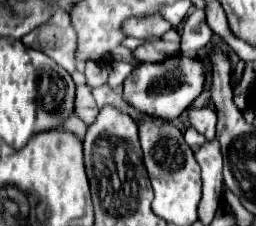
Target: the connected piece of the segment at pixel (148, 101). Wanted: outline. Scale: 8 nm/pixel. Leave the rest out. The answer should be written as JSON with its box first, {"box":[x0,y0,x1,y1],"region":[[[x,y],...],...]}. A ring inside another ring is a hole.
{"box":[122,54,208,120],"region":[[[184,54],[166,58],[162,64],[140,64],[124,80],[122,96],[132,108],[136,108],[142,114],[162,120],[174,120],[200,96],[206,82],[206,72],[208,70],[202,62]]]}

